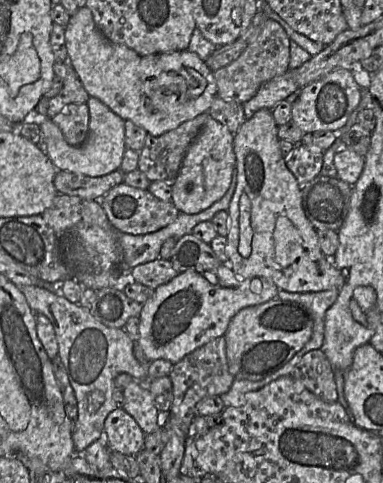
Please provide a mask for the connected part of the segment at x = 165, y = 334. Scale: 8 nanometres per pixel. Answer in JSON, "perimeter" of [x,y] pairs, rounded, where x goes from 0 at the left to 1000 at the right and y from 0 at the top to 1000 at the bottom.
{"perimeter":[[[585,545],[535,567],[480,561],[402,598],[399,613],[373,631],[363,652],[363,694],[345,698],[363,708],[386,749],[431,743],[454,754],[554,702],[585,696],[601,665],[627,642],[718,619],[726,602],[726,594],[702,578],[689,573],[624,576],[601,551]]]}

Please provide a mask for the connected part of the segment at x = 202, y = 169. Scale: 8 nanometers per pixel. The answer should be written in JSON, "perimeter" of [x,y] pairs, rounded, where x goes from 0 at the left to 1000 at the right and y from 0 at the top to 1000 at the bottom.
{"perimeter":[[[543,242],[488,308],[462,371],[449,381],[446,418],[473,441],[514,443],[533,437],[595,395],[616,348],[608,292],[611,275],[559,244]]]}

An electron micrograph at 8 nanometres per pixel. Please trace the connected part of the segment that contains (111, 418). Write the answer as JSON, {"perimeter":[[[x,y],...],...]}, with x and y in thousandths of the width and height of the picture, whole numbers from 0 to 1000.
{"perimeter":[[[316,843],[287,853],[272,872],[269,905],[285,932],[355,944],[373,932],[379,901],[350,865]]]}

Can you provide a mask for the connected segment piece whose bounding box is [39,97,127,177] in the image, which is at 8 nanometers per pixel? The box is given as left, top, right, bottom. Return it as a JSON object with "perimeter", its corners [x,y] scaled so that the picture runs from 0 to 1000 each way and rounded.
{"perimeter":[[[232,201],[227,219],[235,251],[232,275],[219,298],[211,302],[180,300],[157,265],[128,244],[104,259],[112,292],[102,302],[115,308],[131,333],[151,352],[235,366],[272,364],[313,350],[324,315],[332,308],[326,300],[326,257],[316,242],[248,201]]]}

